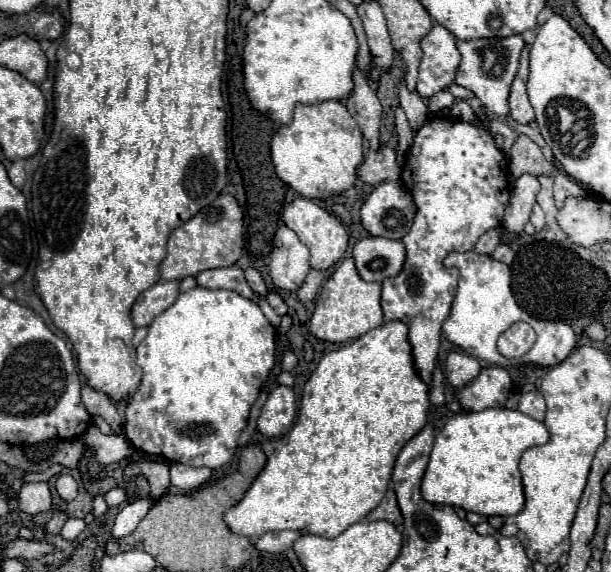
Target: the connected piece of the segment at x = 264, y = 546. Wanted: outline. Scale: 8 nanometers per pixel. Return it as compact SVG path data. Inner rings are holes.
M281 530L281 532L267 532L263 536L259 536L257 540L253 540L257 550L265 550L265 552L285 552L293 546L293 542L301 536L303 532L299 530Z

